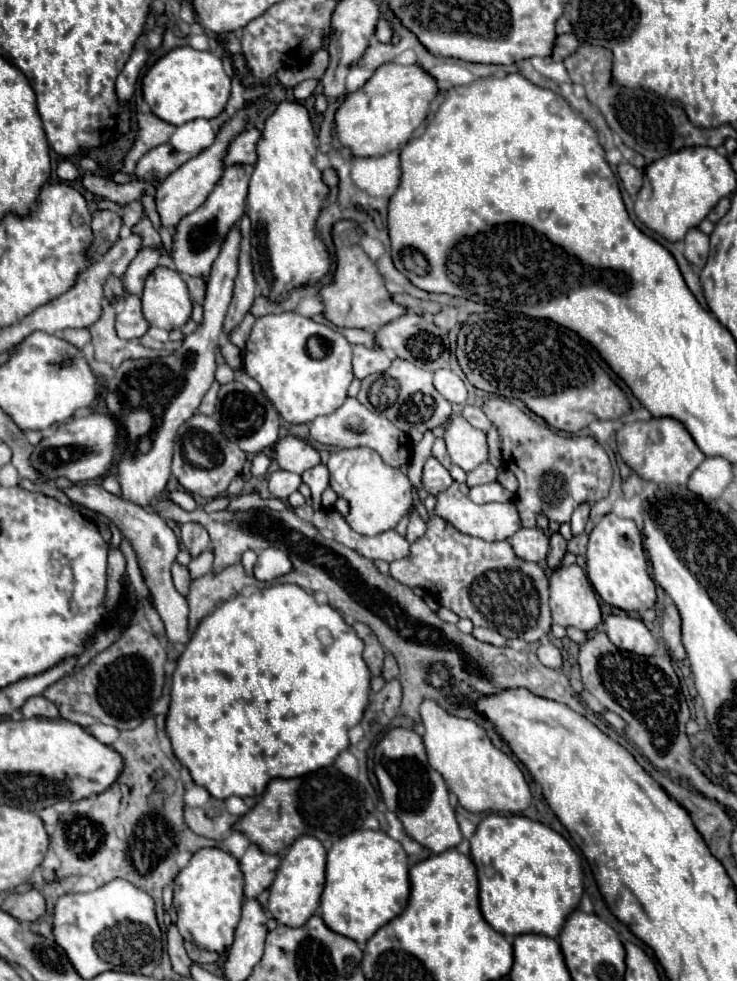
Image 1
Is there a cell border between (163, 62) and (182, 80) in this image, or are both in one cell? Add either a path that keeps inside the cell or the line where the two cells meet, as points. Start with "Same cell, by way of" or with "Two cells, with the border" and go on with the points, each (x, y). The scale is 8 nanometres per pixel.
Same cell, by way of (172, 72)

